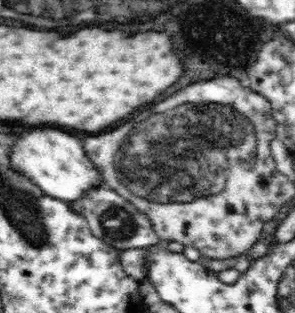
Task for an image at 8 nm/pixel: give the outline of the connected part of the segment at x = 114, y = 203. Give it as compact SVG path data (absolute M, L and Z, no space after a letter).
M104 185L93 187L83 195L79 202L83 207L83 215L88 221L91 233L114 248L120 250L145 249L149 245L162 243L149 217L109 187Z

